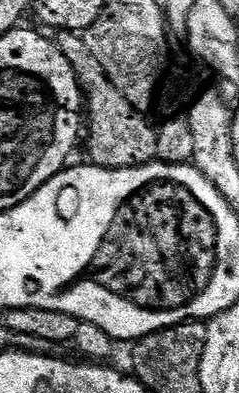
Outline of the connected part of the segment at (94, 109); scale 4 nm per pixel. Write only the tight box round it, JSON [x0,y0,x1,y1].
[58,32,157,170]

